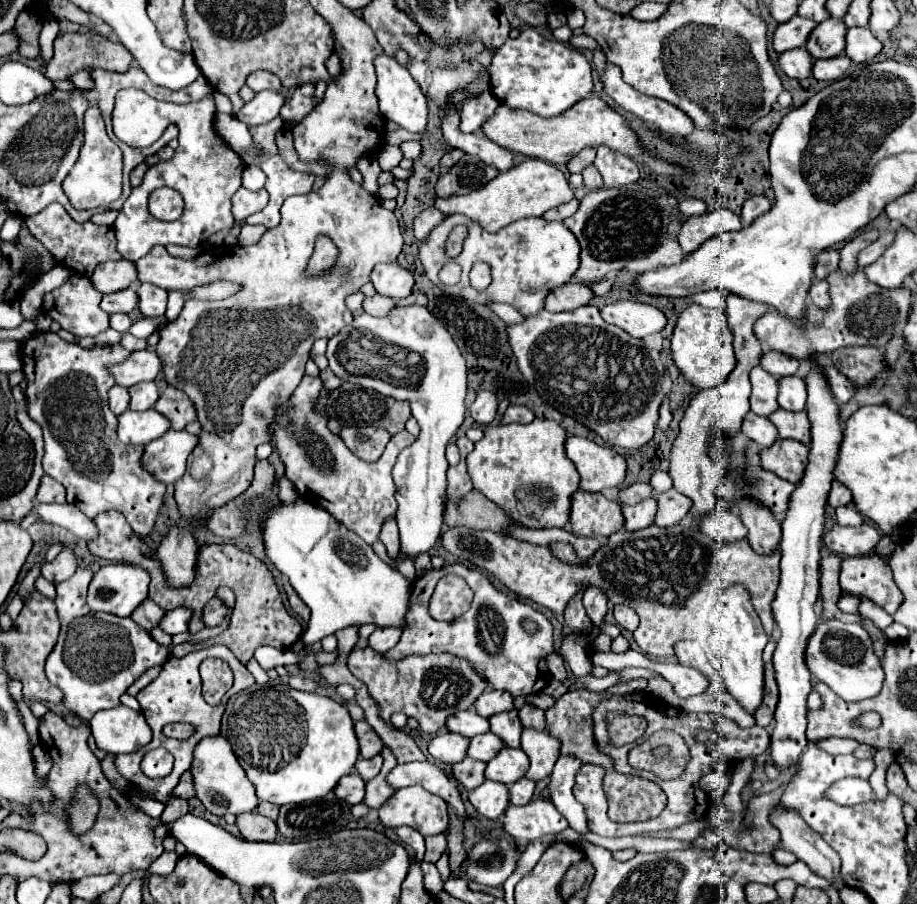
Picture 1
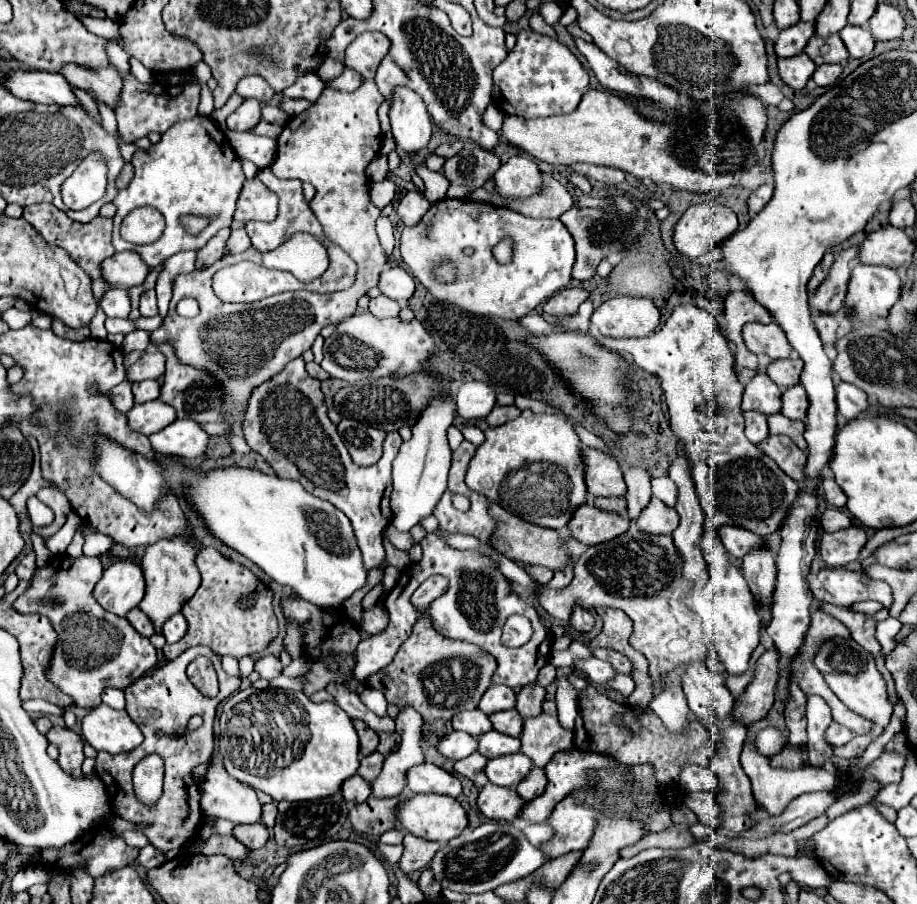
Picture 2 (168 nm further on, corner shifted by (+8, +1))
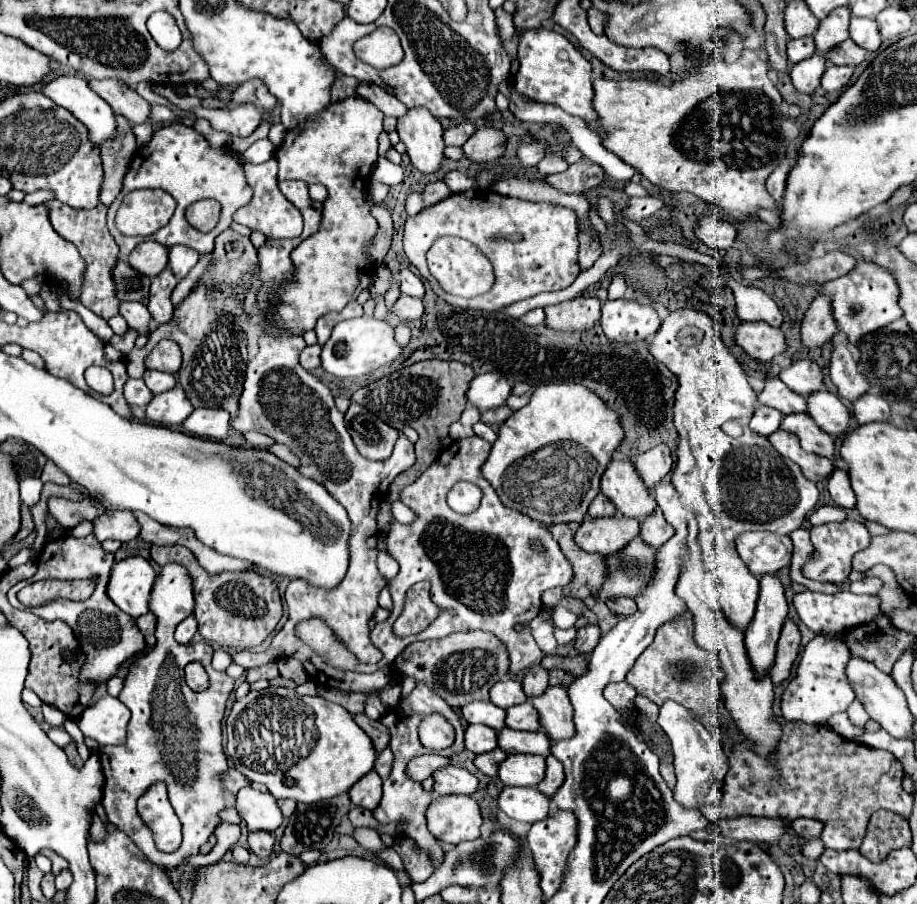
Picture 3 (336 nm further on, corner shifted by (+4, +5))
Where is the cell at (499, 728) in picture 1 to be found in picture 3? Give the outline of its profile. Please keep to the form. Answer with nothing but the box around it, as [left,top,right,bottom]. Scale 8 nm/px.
[507,702,539,730]

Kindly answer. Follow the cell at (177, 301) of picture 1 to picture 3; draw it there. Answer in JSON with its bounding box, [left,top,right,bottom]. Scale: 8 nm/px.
[169,246,199,278]

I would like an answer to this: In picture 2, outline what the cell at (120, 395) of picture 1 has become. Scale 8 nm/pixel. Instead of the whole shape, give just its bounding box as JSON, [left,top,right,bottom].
[107,380,133,412]

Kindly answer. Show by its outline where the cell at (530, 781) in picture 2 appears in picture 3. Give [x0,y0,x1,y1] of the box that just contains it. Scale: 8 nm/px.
[537,756,565,796]

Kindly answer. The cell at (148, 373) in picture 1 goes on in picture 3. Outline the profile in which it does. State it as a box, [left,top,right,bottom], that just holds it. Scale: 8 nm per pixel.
[145,340,181,374]

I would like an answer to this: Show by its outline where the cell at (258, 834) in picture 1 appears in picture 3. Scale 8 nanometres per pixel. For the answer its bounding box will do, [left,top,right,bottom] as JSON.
[249,832,275,858]

